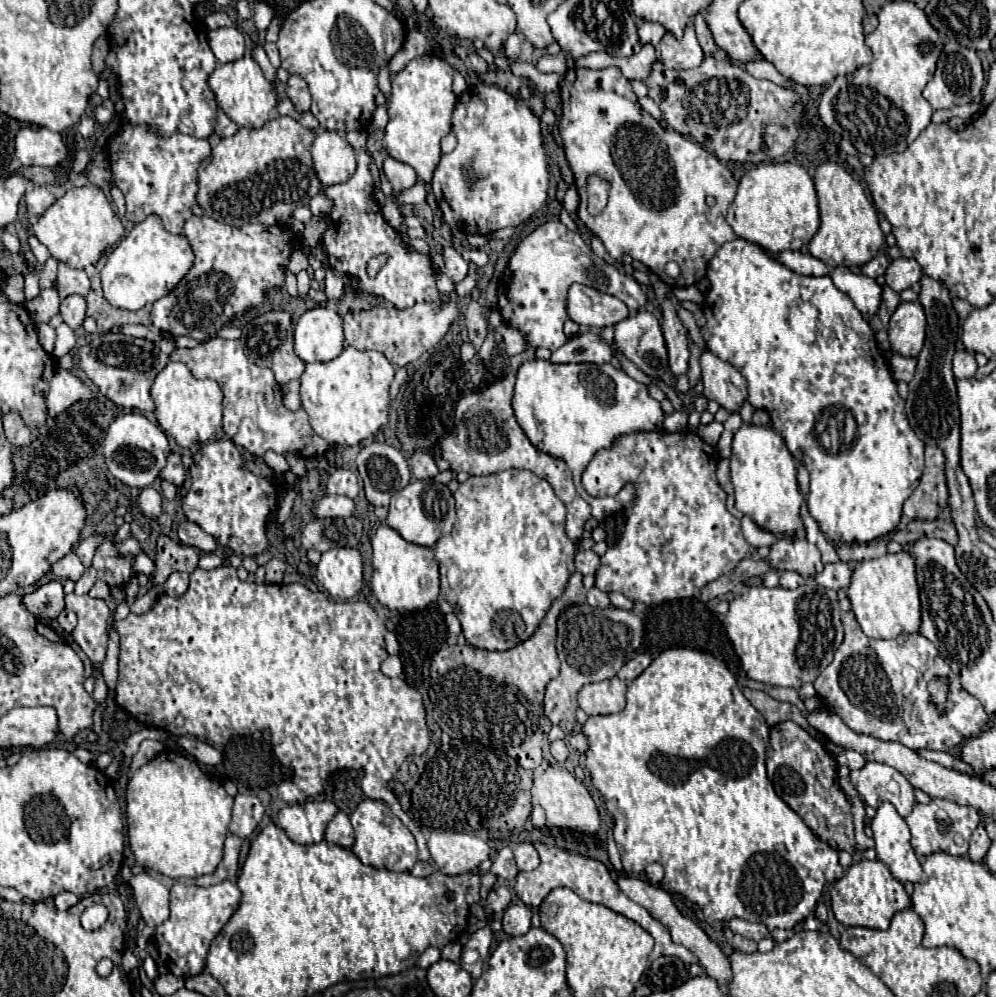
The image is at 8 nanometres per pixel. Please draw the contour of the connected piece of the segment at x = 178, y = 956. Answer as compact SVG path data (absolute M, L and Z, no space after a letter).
M179 879L171 887L171 915L155 929L155 943L165 967L179 979L199 975L205 967L209 943L223 929L241 901L241 891L233 881L221 881L211 887L197 887L189 879Z

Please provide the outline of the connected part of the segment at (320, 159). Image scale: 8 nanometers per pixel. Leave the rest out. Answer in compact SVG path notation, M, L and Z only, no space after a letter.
M333 131L317 133L311 145L311 153L315 173L323 185L345 183L345 179L349 179L357 167L353 147L345 137Z

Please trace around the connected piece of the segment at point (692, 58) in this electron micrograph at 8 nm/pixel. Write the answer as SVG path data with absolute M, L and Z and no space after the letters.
M693 25L685 27L681 39L669 35L667 31L661 43L655 47L655 51L657 51L657 59L669 69L693 69L699 67L703 61L703 49L697 43Z

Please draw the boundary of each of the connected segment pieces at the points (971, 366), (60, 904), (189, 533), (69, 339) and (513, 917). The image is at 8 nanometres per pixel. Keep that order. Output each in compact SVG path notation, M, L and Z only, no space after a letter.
M957 351L953 357L953 373L957 379L969 379L977 371L975 355L969 351Z
M59 893L59 895L55 897L57 909L69 909L69 907L73 907L77 901L79 901L79 897L73 895L73 893Z
M185 521L179 525L179 539L183 545L191 545L191 547L197 547L205 553L213 553L215 547L217 547L217 541L215 537L207 535L199 525L191 523L191 521Z
M67 323L59 325L55 329L55 333L57 333L57 343L55 343L53 355L55 357L63 357L65 353L69 353L75 347L75 333L73 333L73 329Z
M509 905L503 913L503 931L511 937L525 935L531 929L531 909L525 905Z

